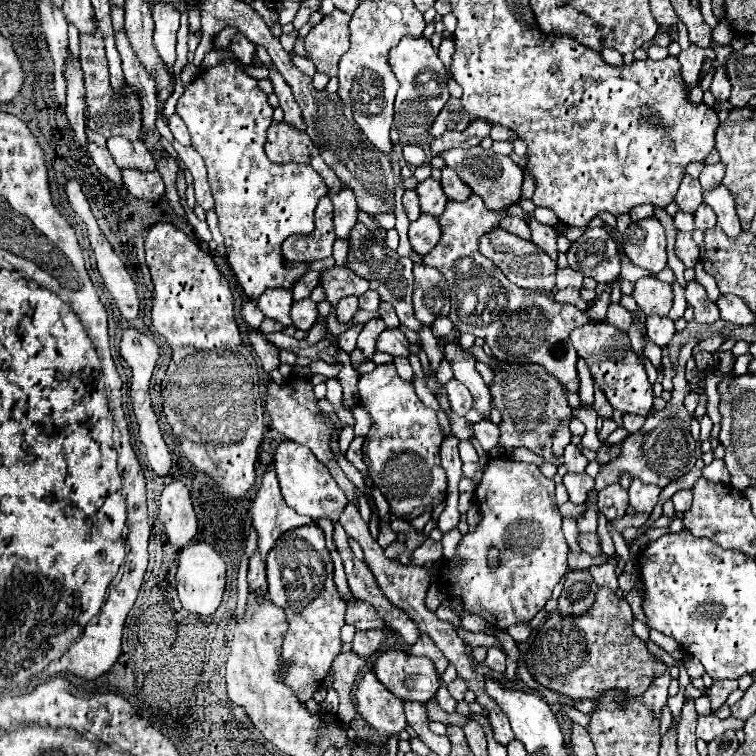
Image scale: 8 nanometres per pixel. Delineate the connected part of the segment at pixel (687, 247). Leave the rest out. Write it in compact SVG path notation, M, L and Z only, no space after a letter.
M678 232L678 238L676 238L676 256L684 262L686 268L694 268L694 264L698 262L700 248L692 240L690 232Z

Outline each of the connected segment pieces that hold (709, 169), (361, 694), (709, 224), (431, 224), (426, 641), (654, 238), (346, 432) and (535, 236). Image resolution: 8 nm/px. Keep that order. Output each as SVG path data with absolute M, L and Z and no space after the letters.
M716 162L716 164L706 164L704 170L700 172L700 184L702 188L714 188L722 182L724 178L724 172L726 172L726 164L724 162Z
M372 670L362 674L354 694L360 716L378 732L392 736L406 728L404 702L400 698L394 698L394 694L390 694L378 682L378 678L374 678Z
M700 204L698 210L696 210L696 214L694 214L694 226L700 228L700 230L714 228L716 226L714 210L710 210L710 206L706 206L706 204Z
M420 214L418 220L410 222L410 244L412 250L418 252L420 256L428 254L440 240L440 224L436 216L430 214Z
M422 634L418 638L418 642L410 648L410 654L412 656L426 656L426 658L430 658L434 662L438 674L442 674L446 670L446 666L448 666L448 660L442 654L442 650L432 642L432 638L426 638L426 634Z
M658 218L632 222L624 232L626 256L634 266L658 274L666 266L666 236Z
M346 424L344 430L342 430L342 434L340 434L340 446L338 446L338 452L342 456L346 456L346 450L348 450L348 446L350 446L352 440L354 440L354 428L352 428L352 424Z
M534 218L530 220L530 230L532 230L532 242L538 246L538 248L542 248L542 250L546 250L546 254L556 262L558 260L558 248L556 248L556 230L552 228L552 226L544 226L544 224L540 224L540 222L536 222Z

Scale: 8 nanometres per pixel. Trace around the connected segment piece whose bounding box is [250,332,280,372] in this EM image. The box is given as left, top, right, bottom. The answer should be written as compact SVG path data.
M250 332L250 346L252 346L254 352L258 354L258 358L260 358L260 362L262 362L262 368L264 368L266 372L270 372L270 370L274 370L274 368L280 366L278 348L276 348L272 342L268 342L262 334Z

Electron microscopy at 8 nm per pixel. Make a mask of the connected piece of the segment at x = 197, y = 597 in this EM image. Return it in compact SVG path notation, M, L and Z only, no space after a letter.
M192 542L178 552L178 566L176 572L172 572L172 584L184 610L198 616L214 614L222 602L222 594L226 588L226 564L210 544Z

